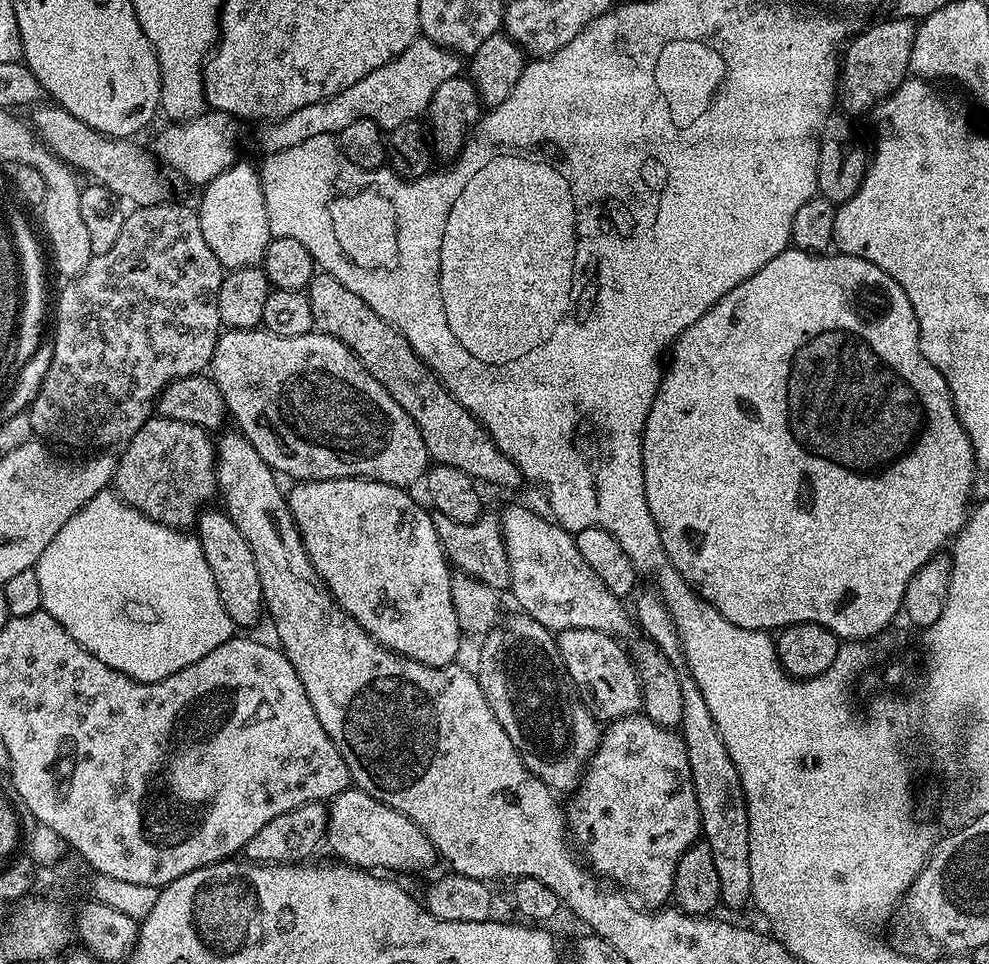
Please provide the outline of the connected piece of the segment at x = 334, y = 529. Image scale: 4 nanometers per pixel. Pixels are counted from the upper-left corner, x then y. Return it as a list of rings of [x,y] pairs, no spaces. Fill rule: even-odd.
[[[305,480],[291,486],[288,508],[314,570],[340,608],[391,652],[435,668],[453,663],[462,631],[451,596],[450,561],[434,530],[432,512],[424,509],[411,491],[377,480]]]

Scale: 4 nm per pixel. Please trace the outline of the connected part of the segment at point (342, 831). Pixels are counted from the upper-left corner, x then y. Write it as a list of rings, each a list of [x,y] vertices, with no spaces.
[[[349,786],[343,792],[332,797],[327,805],[328,831],[326,844],[332,847],[333,857],[339,858],[343,863],[352,865],[353,868],[365,870],[384,870],[389,868],[392,872],[416,872],[419,868],[428,868],[432,860],[437,859],[436,848],[422,834],[422,830],[410,818],[406,818],[398,810],[386,806],[381,800],[375,800],[370,794],[366,794],[361,788]]]

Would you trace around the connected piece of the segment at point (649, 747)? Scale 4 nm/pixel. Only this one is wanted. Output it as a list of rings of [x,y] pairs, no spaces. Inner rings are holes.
[[[643,714],[611,721],[603,729],[600,744],[570,799],[572,801],[566,804],[566,823],[587,867],[645,905],[667,905],[673,899],[678,858],[682,858],[682,854],[686,854],[686,850],[702,836],[698,798],[695,797],[690,759],[681,733],[658,726],[658,722]]]

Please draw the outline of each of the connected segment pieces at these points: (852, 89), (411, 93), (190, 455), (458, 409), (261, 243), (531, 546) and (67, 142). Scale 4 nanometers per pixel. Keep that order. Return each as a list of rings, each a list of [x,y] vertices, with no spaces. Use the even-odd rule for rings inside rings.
[[[903,18],[891,19],[872,24],[865,32],[858,33],[856,37],[853,35],[847,41],[838,77],[838,100],[841,105],[864,108],[870,103],[875,106],[885,100],[903,80],[909,79],[910,50],[914,46],[917,25]]]
[[[417,38],[402,50],[386,66],[378,66],[378,70],[370,70],[366,78],[358,78],[354,86],[346,86],[338,94],[327,100],[313,102],[302,109],[294,111],[280,120],[264,122],[256,132],[256,144],[264,154],[290,150],[294,146],[302,146],[306,138],[318,138],[318,134],[336,136],[346,126],[359,120],[369,120],[378,127],[391,130],[402,126],[402,122],[421,119],[428,111],[430,98],[434,98],[434,90],[442,86],[449,78],[461,75],[461,57],[449,48],[438,46],[434,42]]]
[[[156,414],[134,434],[118,456],[114,491],[154,522],[188,530],[205,506],[217,499],[216,446],[209,429]]]
[[[327,274],[312,277],[306,289],[310,310],[314,314],[315,331],[325,332],[342,341],[349,350],[382,382],[382,386],[410,414],[414,426],[426,442],[429,457],[437,465],[445,464],[464,471],[476,482],[485,480],[488,484],[498,484],[502,488],[516,488],[522,484],[518,466],[498,450],[492,435],[478,423],[470,412],[459,404],[444,388],[432,369],[416,356],[416,351],[406,342],[406,338],[390,322],[386,322],[354,290],[346,290],[338,278]]]
[[[237,162],[227,172],[218,174],[210,183],[203,185],[198,203],[200,221],[202,222],[202,234],[206,237],[206,243],[210,250],[214,250],[214,258],[218,258],[221,268],[231,270],[234,268],[250,268],[259,265],[263,261],[268,244],[273,234],[270,230],[270,218],[266,214],[264,195],[262,194],[262,182],[257,165]]]
[[[515,502],[499,513],[506,554],[510,562],[510,593],[521,613],[559,634],[566,630],[598,630],[607,636],[625,638],[634,631],[634,616],[624,609],[625,601],[606,590],[602,578],[590,570],[578,554],[573,533]]]
[[[51,102],[41,103],[31,109],[31,127],[45,148],[50,149],[59,160],[85,172],[95,183],[106,186],[121,201],[129,205],[145,208],[151,204],[165,203],[164,176],[161,165],[147,147],[139,148],[131,139],[104,136],[102,133],[78,122],[71,114]],[[41,107],[41,108],[40,108]],[[33,111],[33,112],[32,112]],[[161,172],[161,173],[160,173]]]

